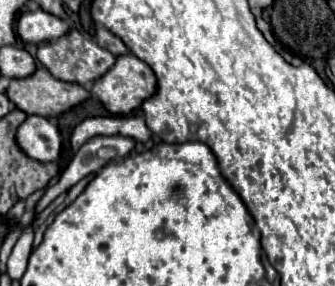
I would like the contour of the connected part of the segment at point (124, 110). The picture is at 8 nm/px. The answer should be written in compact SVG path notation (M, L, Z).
M122 55L92 89L112 115L128 115L156 93L156 75L136 55Z

